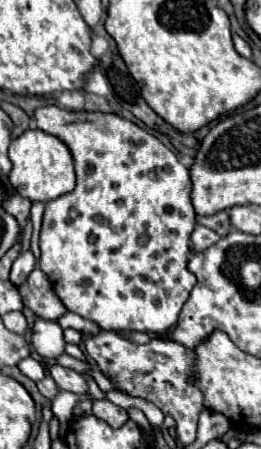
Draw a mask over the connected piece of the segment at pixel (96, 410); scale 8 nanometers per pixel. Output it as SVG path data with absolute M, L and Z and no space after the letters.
M108 399L94 401L94 405L92 405L92 413L94 413L96 417L102 417L102 419L104 419L110 427L114 427L114 429L122 427L122 425L130 419L126 409L122 409L122 407L118 407L118 405L110 403Z

